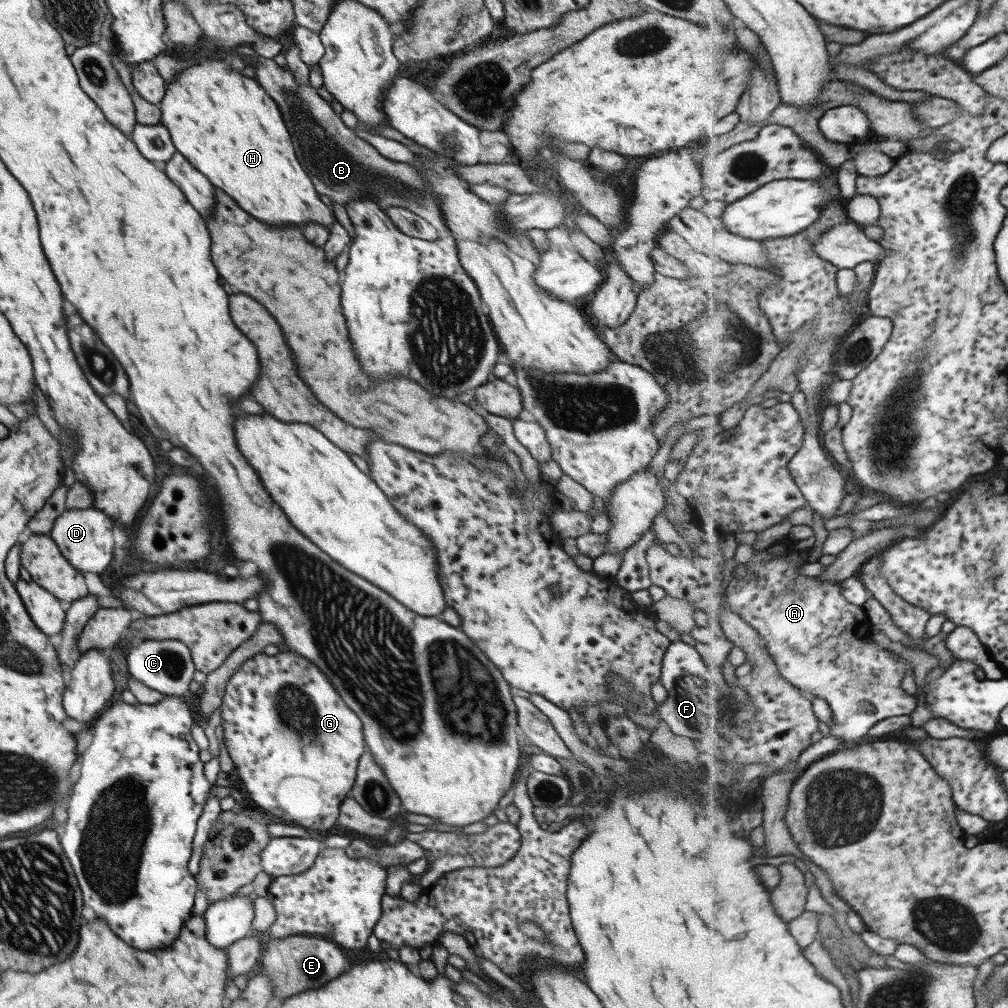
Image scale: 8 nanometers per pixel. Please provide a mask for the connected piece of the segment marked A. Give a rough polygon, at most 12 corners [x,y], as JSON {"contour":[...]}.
{"contour":[[759,550],[726,601],[857,744],[913,714],[913,666],[837,581]]}

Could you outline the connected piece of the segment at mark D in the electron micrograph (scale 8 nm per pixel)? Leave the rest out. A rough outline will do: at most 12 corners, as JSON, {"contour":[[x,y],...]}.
{"contour":[[64,509],[47,535],[81,574],[112,562],[113,520]]}

